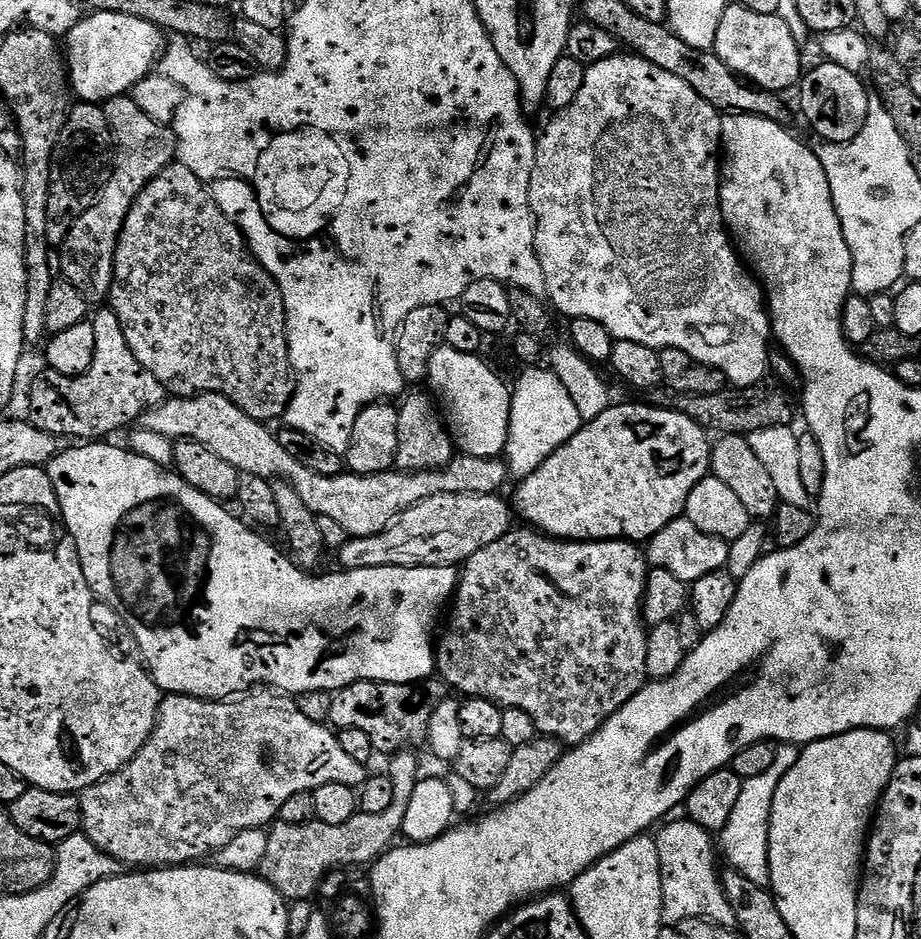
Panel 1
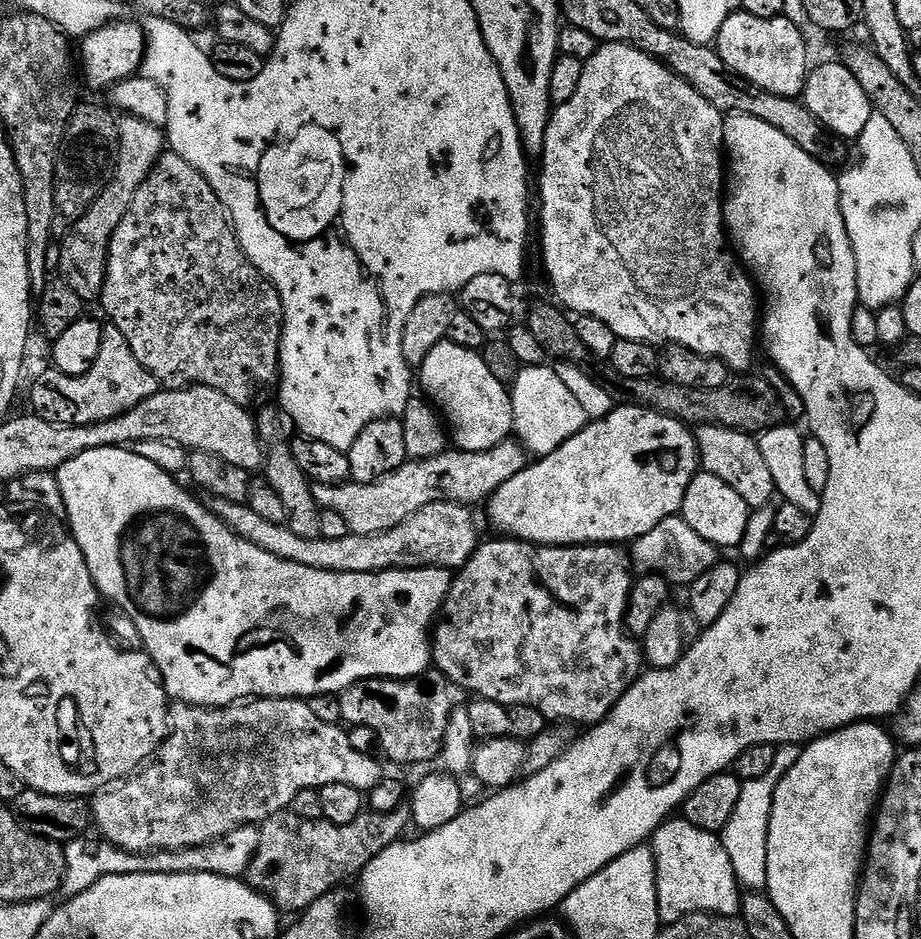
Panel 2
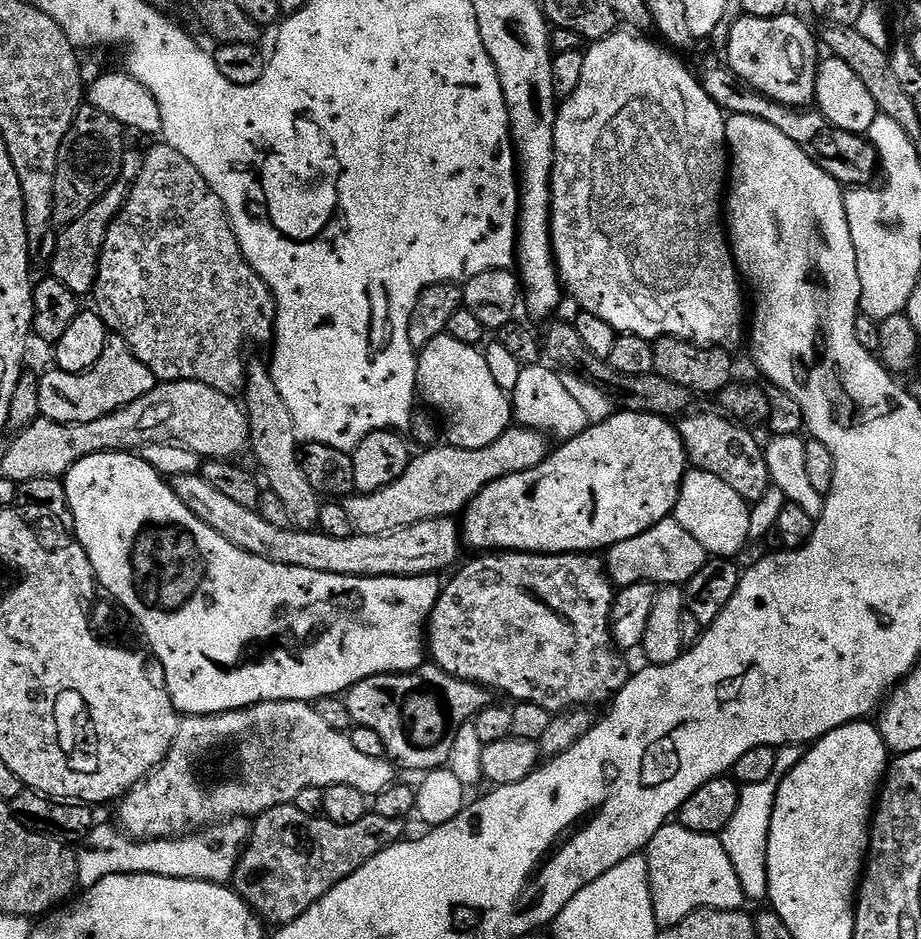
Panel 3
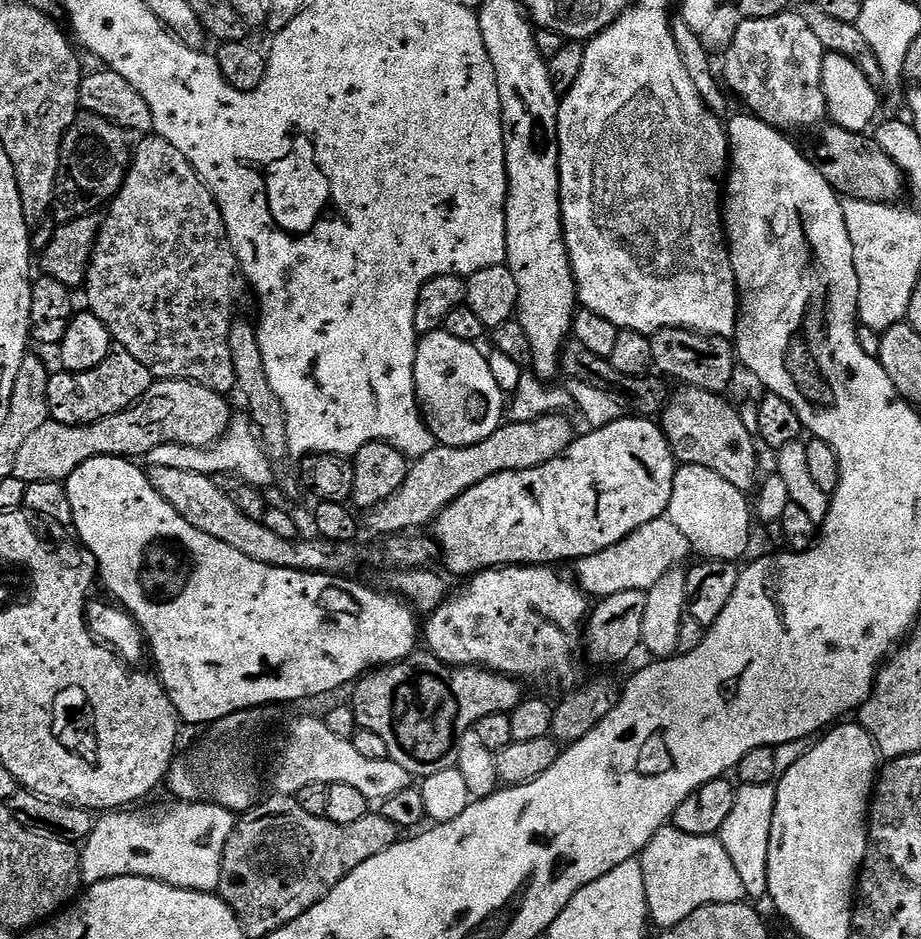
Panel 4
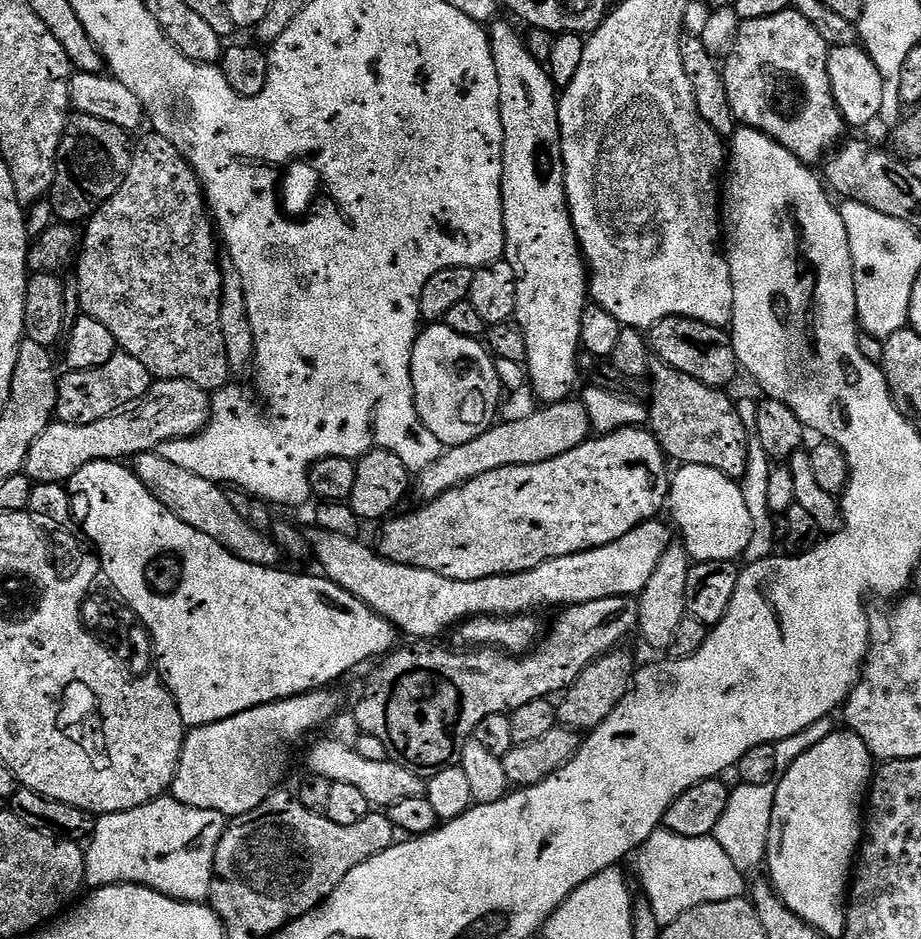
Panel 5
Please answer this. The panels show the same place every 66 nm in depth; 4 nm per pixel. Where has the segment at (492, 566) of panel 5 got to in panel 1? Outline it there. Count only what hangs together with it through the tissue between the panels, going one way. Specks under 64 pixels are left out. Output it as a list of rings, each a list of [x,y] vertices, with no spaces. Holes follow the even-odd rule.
[[[613,403],[598,418],[587,421],[534,474],[515,486],[514,508],[525,525],[557,540],[631,540],[647,542],[672,520],[684,516],[686,498],[712,467],[713,441],[698,422],[669,406],[658,408],[651,403]]]

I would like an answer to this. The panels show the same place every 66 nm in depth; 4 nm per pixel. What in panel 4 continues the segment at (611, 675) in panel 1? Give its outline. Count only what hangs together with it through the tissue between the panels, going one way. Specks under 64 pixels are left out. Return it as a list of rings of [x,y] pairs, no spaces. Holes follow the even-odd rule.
[[[510,564],[507,568],[487,568],[476,573],[453,600],[445,599],[427,617],[428,625],[422,628],[427,651],[453,668],[486,668],[521,682],[533,680],[536,684],[557,684],[563,690],[575,689],[576,648],[568,632],[585,631],[590,597],[571,575],[563,576],[560,571],[559,567],[546,564]]]

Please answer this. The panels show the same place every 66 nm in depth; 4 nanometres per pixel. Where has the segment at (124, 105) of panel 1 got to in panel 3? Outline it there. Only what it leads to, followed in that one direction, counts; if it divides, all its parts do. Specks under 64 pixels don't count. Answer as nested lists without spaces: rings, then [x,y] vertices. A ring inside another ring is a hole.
[[[132,150],[125,151],[122,162],[123,178],[116,180],[107,194],[98,198],[98,202],[94,202],[94,206],[90,206],[90,210],[86,210],[86,214],[82,214],[82,218],[59,229],[60,237],[57,238],[56,249],[52,252],[50,276],[51,279],[62,282],[62,286],[66,286],[66,290],[70,290],[77,298],[87,297],[96,286],[98,262],[102,254],[102,246],[106,242],[106,234],[110,230],[114,218],[122,210],[122,206],[128,201],[129,182],[138,178],[141,159],[139,151],[137,153]]]

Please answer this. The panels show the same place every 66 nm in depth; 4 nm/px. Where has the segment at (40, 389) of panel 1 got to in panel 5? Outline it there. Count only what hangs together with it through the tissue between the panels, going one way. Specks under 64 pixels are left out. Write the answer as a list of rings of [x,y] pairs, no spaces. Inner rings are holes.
[[[117,350],[106,362],[106,366],[94,366],[94,370],[68,370],[59,377],[56,385],[55,419],[61,424],[89,424],[98,422],[98,418],[106,418],[120,409],[129,407],[144,395],[154,383],[153,376],[146,366],[138,362],[129,352]]]

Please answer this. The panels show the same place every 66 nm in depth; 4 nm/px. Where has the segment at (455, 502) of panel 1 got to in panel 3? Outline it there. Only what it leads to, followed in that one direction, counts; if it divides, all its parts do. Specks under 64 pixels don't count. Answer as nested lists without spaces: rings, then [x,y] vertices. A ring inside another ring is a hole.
[[[199,474],[173,476],[170,483],[190,514],[206,522],[210,530],[218,530],[218,534],[234,542],[234,546],[282,566],[302,566],[302,570],[343,576],[435,576],[447,573],[461,559],[462,532],[452,518],[414,522],[414,526],[386,534],[330,538],[319,530],[274,526],[266,522],[257,509],[237,506],[218,486],[206,482]]]

